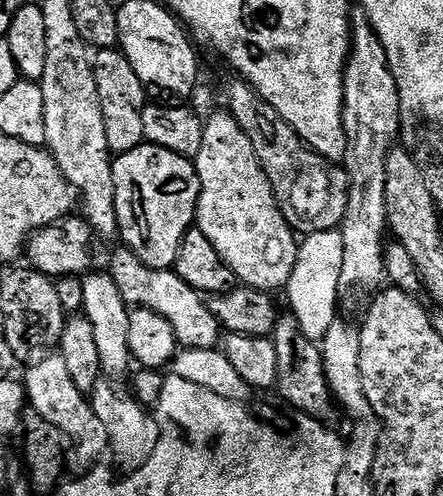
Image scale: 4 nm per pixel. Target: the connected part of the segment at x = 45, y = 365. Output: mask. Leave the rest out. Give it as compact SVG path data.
M44 355L37 361L40 362L30 366L28 374L22 377L27 404L31 412L42 415L42 419L50 419L50 423L54 423L54 427L64 433L71 445L71 468L73 465L80 469L76 471L87 471L99 462L96 460L100 453L109 452L106 426L98 420L98 415L94 415L91 400L85 393L78 391L78 387L74 387L74 379L70 379L70 370L62 358L58 355Z

